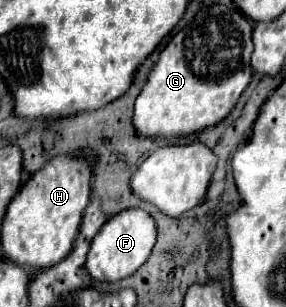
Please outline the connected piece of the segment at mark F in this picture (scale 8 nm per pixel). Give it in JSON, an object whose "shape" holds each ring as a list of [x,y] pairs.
{"shape":[[[143,209],[121,211],[119,215],[107,219],[103,229],[95,235],[95,241],[91,241],[85,269],[97,281],[117,281],[129,277],[147,261],[155,245],[155,237],[157,237],[157,225],[147,211]]]}

